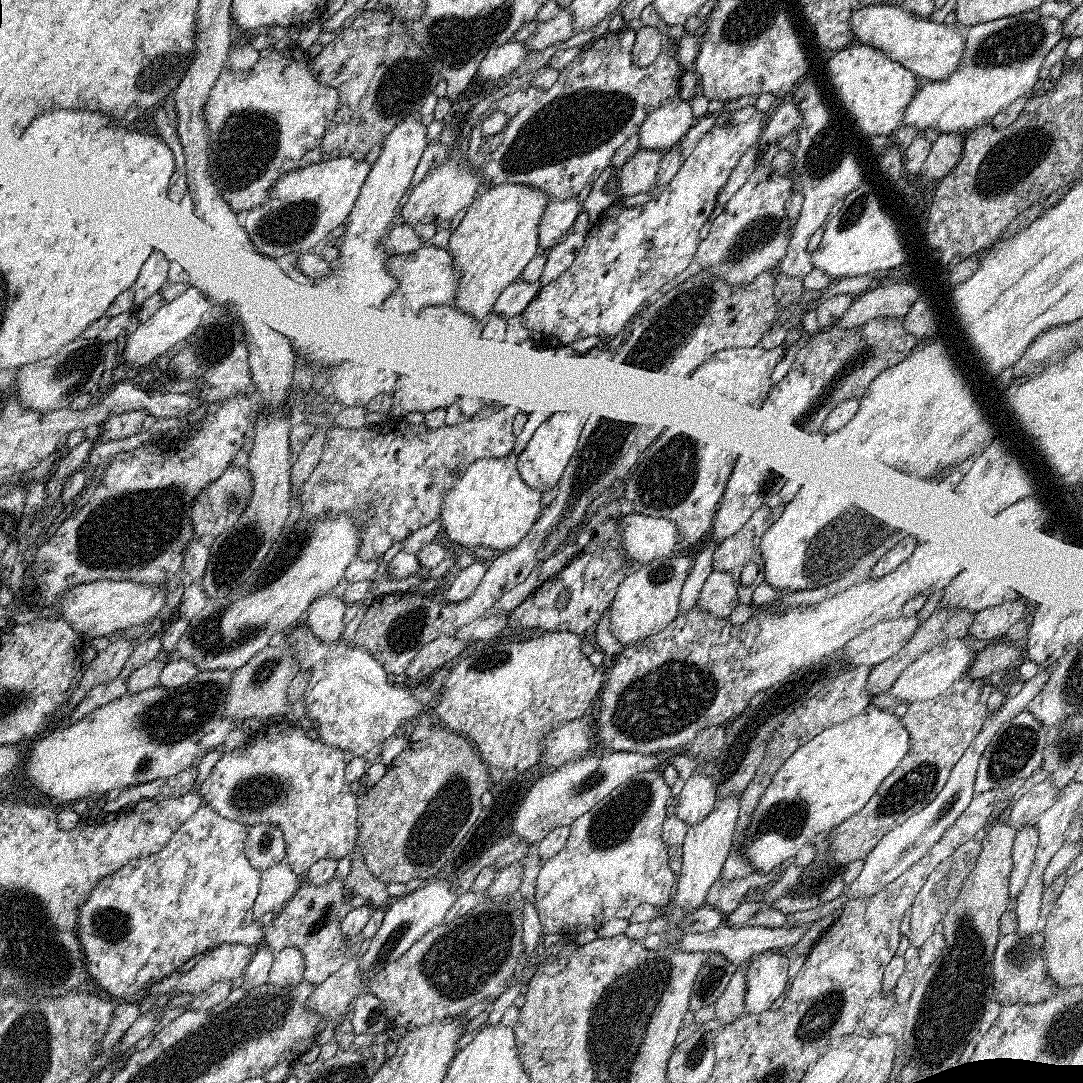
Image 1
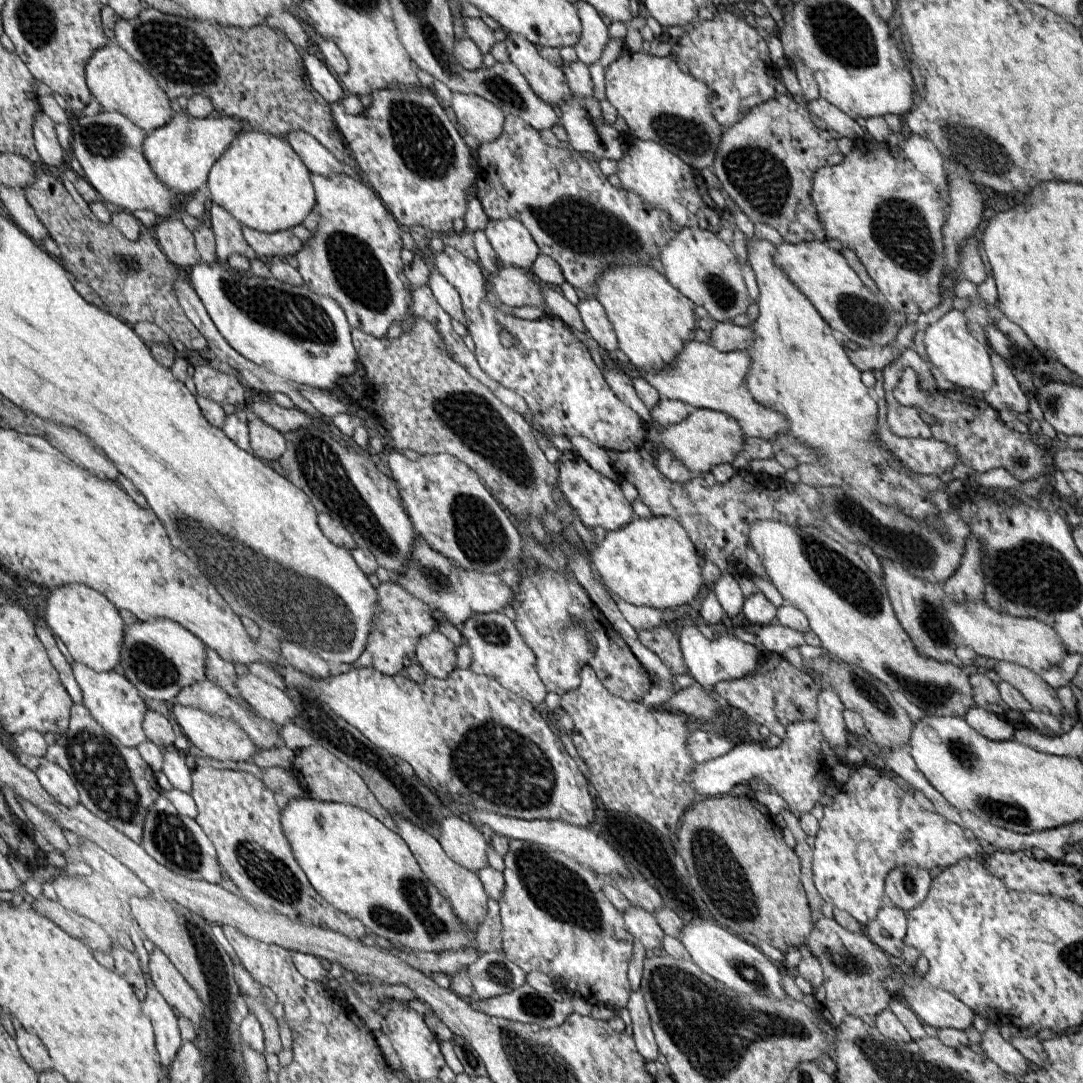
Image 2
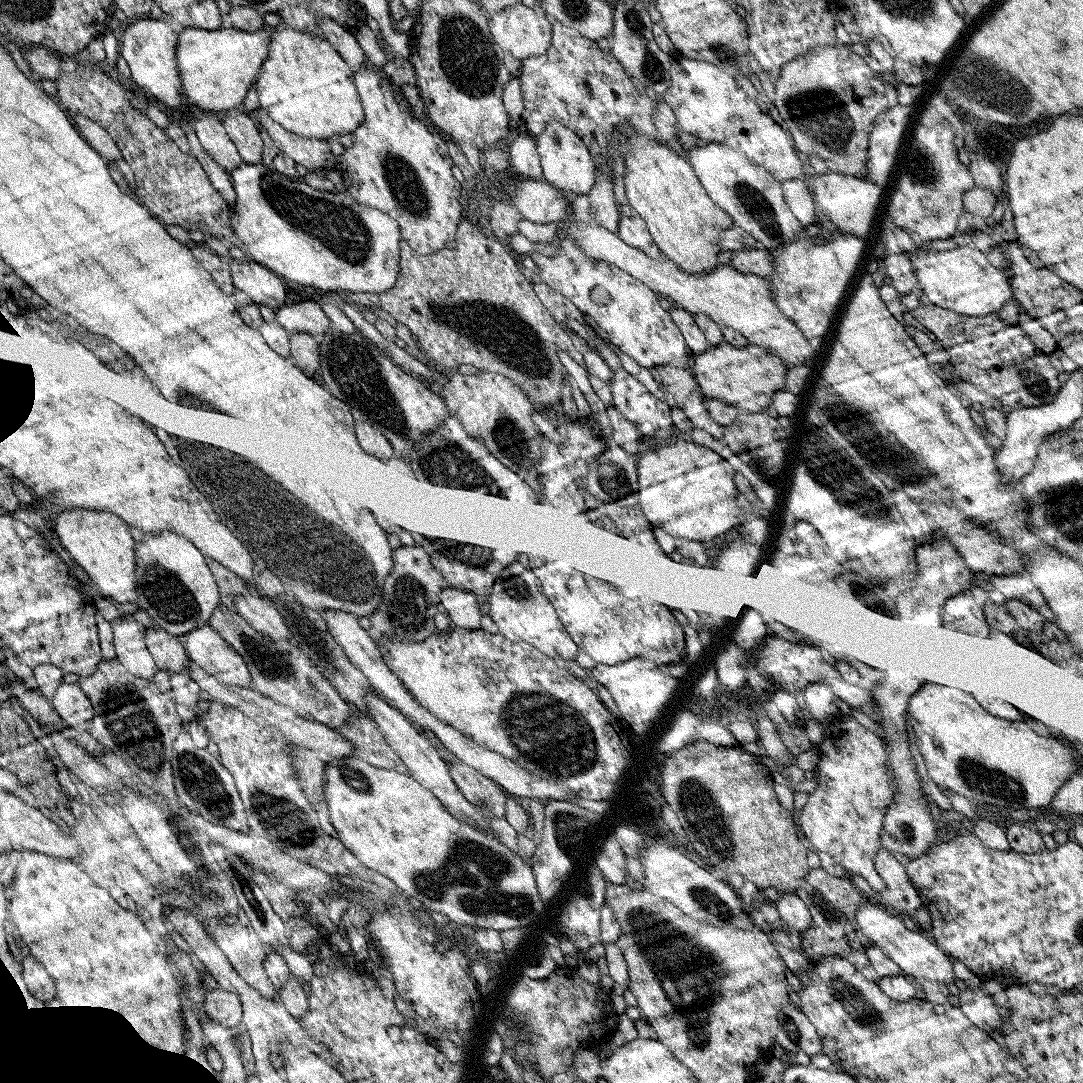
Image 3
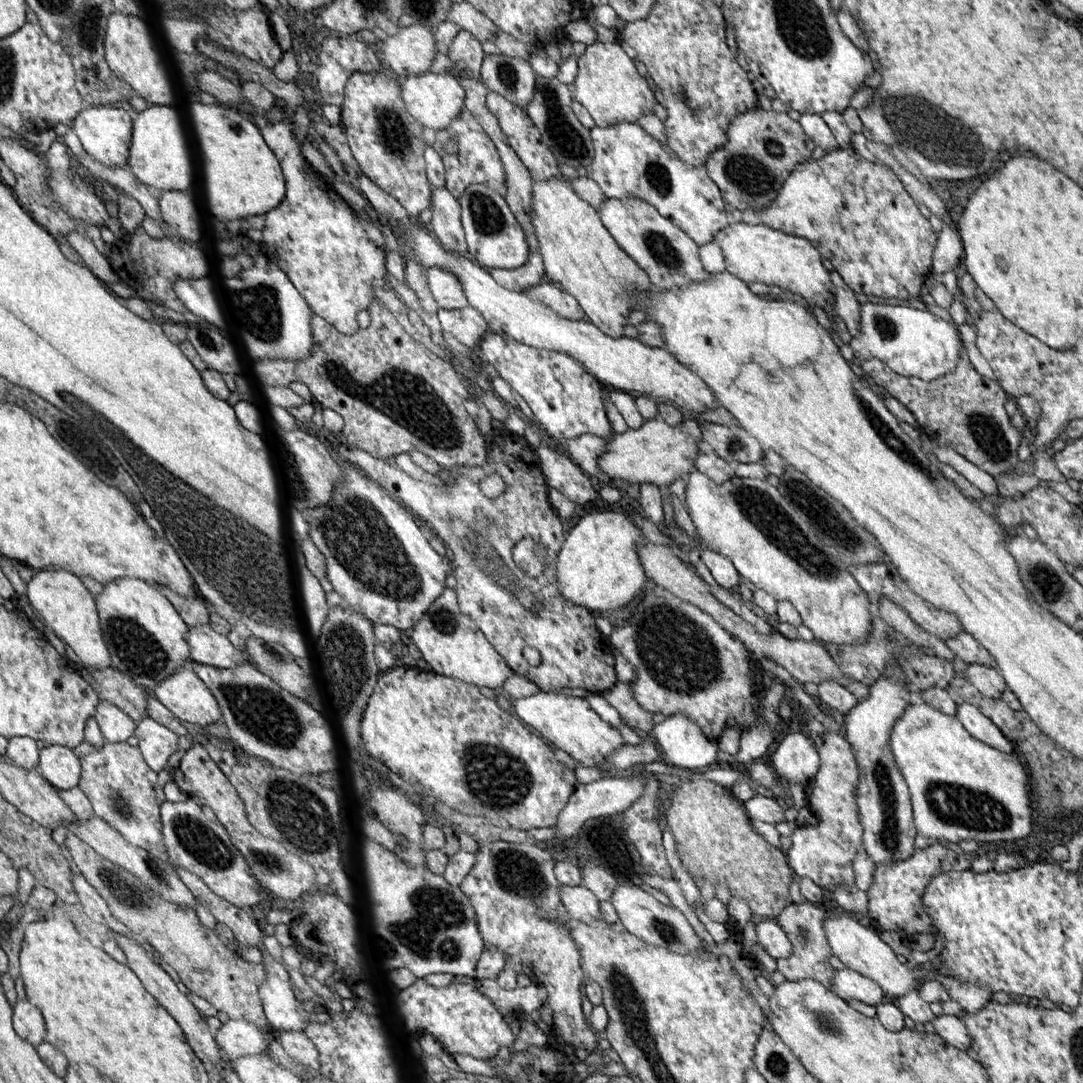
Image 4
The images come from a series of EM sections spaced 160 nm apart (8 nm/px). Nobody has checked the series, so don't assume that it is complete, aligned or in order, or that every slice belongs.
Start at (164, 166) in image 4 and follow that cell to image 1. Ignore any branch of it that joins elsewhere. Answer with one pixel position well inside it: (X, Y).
(931, 51)

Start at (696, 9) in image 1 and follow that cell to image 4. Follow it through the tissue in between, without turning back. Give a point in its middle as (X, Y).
(436, 101)

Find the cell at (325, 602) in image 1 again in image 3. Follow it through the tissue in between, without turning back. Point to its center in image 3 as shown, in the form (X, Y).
(820, 697)

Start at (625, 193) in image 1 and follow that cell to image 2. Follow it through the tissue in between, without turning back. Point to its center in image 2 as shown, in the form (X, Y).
(516, 287)

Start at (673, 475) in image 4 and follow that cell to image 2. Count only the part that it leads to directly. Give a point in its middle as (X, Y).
(710, 438)

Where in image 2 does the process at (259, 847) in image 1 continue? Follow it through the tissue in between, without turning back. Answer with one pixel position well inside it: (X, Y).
(906, 888)

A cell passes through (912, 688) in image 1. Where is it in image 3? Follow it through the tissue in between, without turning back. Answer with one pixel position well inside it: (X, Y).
(209, 650)

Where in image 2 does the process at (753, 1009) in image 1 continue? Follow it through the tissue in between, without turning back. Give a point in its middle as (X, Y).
(421, 1060)

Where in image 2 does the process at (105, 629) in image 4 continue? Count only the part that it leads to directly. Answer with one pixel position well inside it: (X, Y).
(162, 658)

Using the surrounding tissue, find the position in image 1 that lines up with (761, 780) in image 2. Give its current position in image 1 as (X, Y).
(410, 717)

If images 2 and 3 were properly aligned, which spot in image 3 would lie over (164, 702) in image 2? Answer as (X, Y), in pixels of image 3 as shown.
(190, 639)

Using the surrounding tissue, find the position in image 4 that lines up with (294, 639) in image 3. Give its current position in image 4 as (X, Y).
(286, 686)

